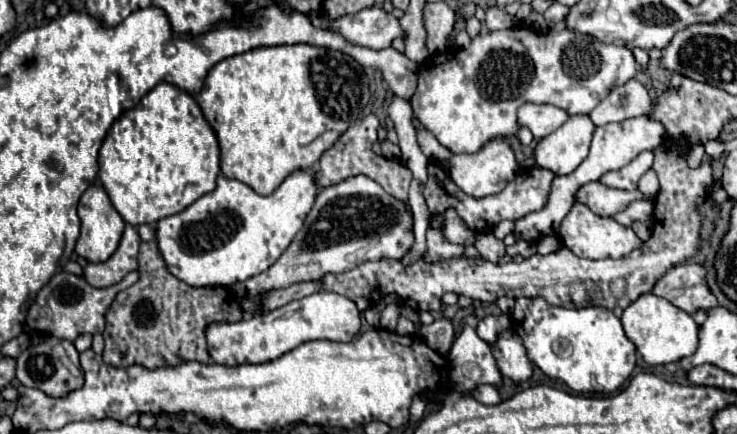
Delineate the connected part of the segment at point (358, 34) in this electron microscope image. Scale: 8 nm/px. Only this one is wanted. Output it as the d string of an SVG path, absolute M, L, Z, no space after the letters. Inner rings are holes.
M365 8L339 20L329 20L321 12L311 12L309 16L315 26L341 32L349 42L371 50L389 48L395 38L407 36L399 24L399 18L383 8Z

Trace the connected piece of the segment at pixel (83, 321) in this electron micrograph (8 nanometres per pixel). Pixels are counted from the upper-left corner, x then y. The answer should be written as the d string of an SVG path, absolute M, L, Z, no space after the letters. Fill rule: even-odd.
M57 272L37 294L35 302L27 312L27 326L31 330L61 338L61 340L75 340L81 334L97 334L105 330L105 312L113 302L119 290L129 288L137 282L137 272L129 272L119 284L109 288L93 288L85 282L83 276L73 276L67 272Z

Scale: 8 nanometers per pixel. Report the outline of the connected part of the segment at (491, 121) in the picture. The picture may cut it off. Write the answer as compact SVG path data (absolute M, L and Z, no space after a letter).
M515 24L513 28L473 38L469 48L453 48L441 52L439 56L427 58L419 66L419 82L411 106L421 124L429 128L447 150L453 154L475 154L479 148L483 148L483 144L497 138L511 138L519 132L519 104L551 104L567 110L569 114L589 114L601 100L611 94L611 90L615 90L619 84L625 84L635 74L637 62L629 48L603 44L593 36L575 30L545 34L531 26Z

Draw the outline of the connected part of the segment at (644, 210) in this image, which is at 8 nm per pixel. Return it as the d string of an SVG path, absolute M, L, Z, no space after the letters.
M635 200L627 206L627 210L615 214L613 218L623 226L633 226L633 222L650 223L653 220L654 203L649 200Z

